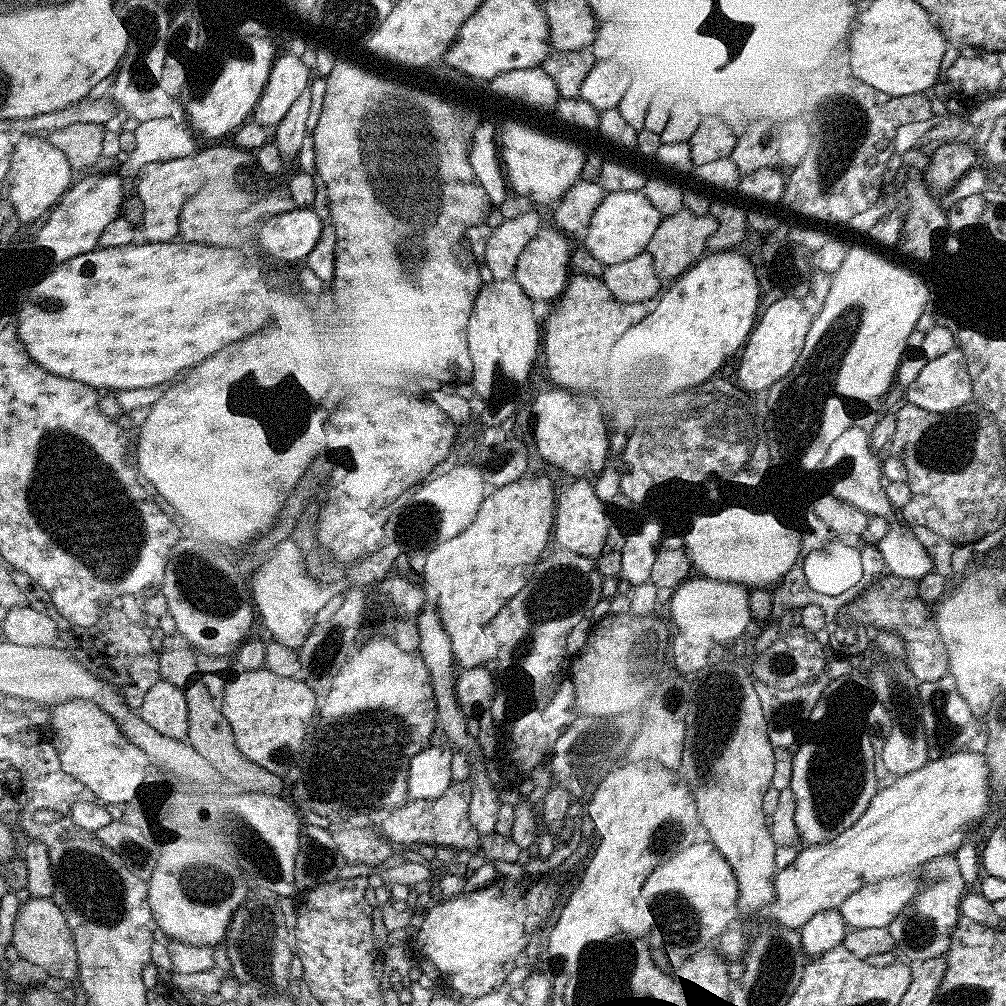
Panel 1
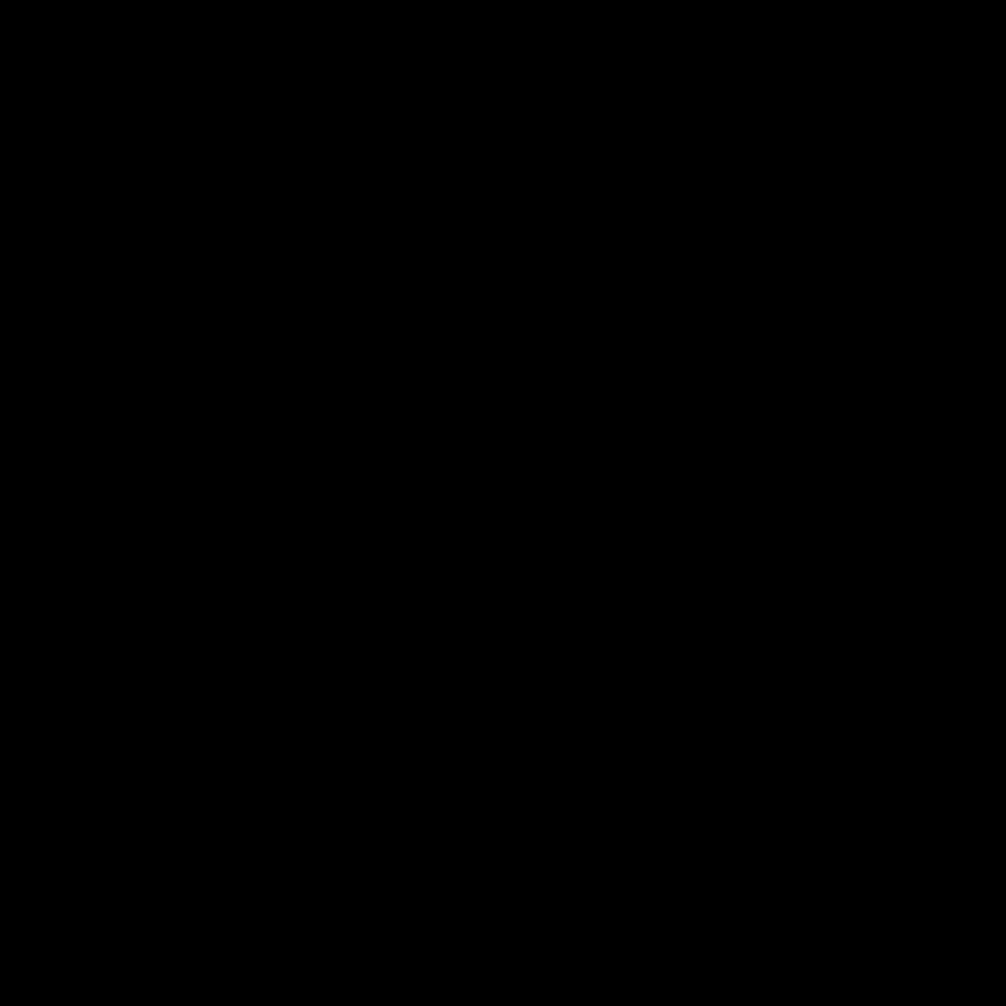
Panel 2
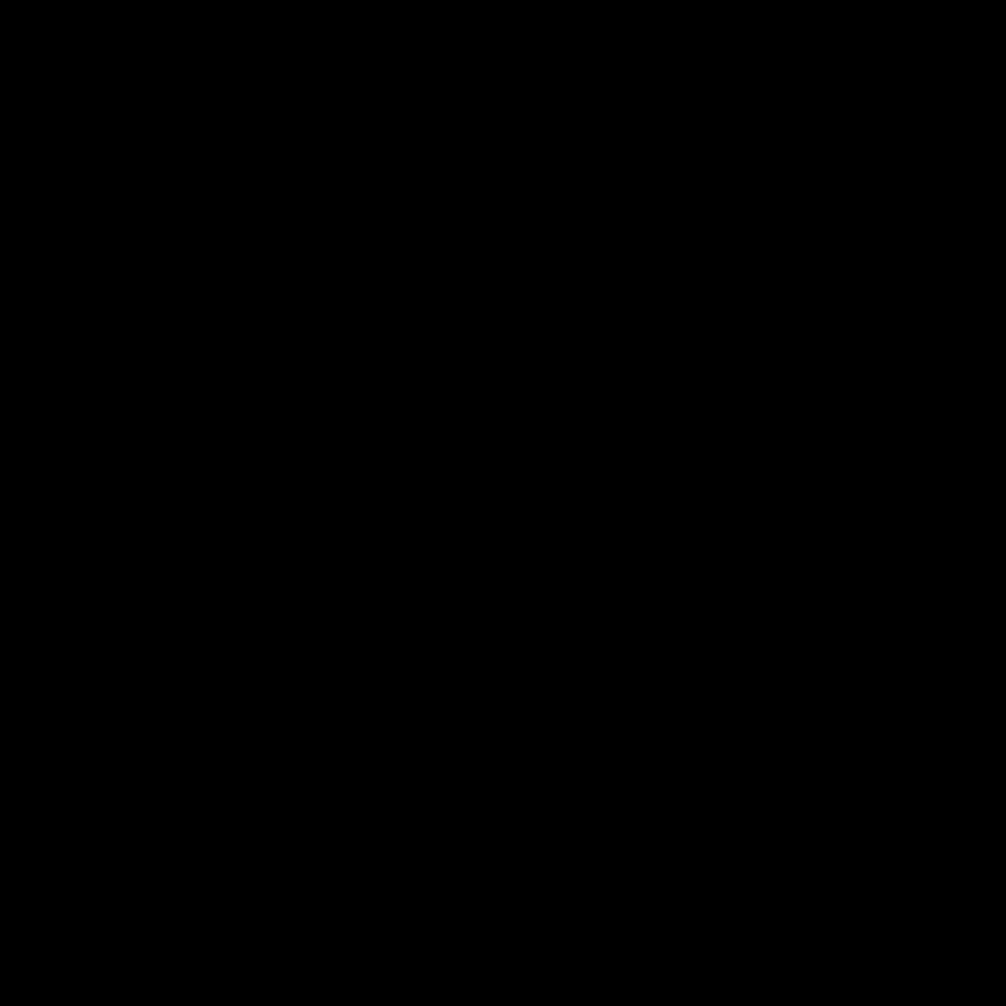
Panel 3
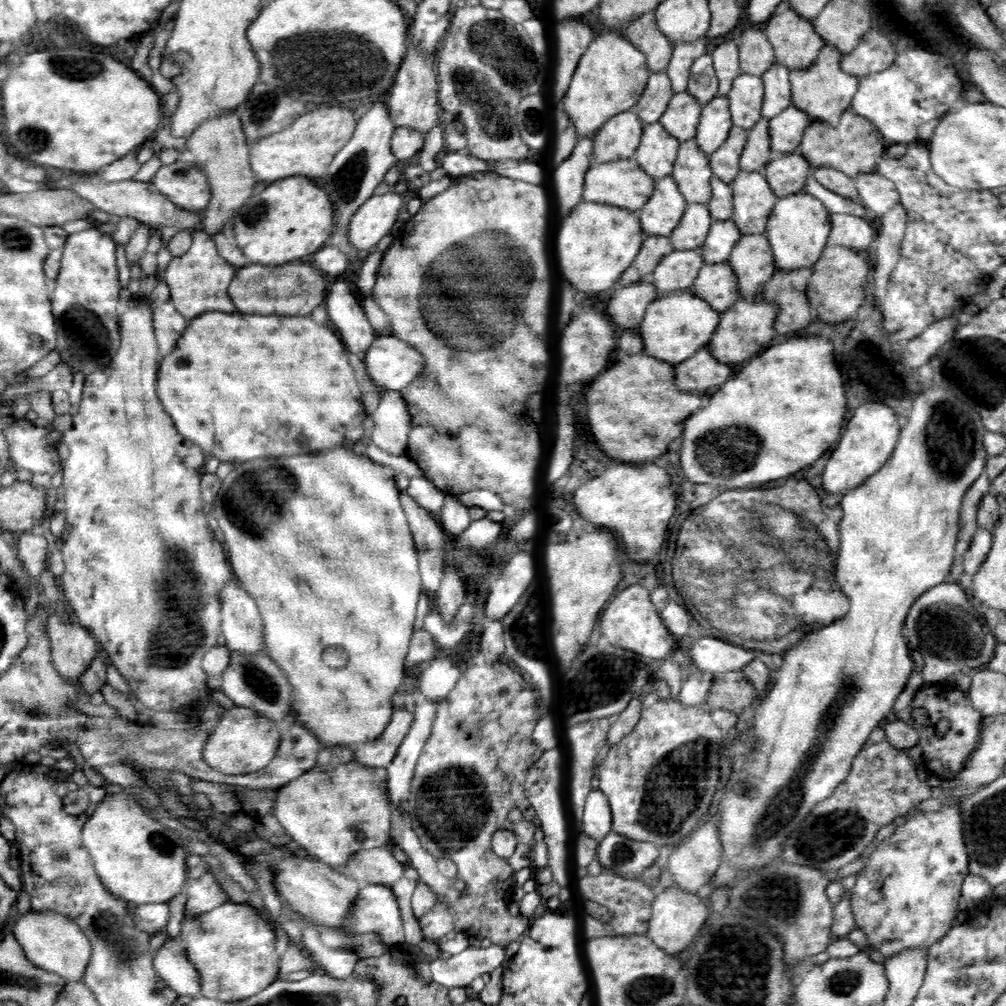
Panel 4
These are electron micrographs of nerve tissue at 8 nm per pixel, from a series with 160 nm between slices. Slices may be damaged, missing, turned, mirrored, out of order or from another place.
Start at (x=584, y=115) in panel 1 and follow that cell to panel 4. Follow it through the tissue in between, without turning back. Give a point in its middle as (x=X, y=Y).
(x=657, y=155)

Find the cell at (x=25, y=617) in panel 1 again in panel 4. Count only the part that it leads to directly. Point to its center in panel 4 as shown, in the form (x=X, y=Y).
(x=73, y=648)

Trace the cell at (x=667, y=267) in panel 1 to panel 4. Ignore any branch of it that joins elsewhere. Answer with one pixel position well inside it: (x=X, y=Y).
(x=747, y=329)

